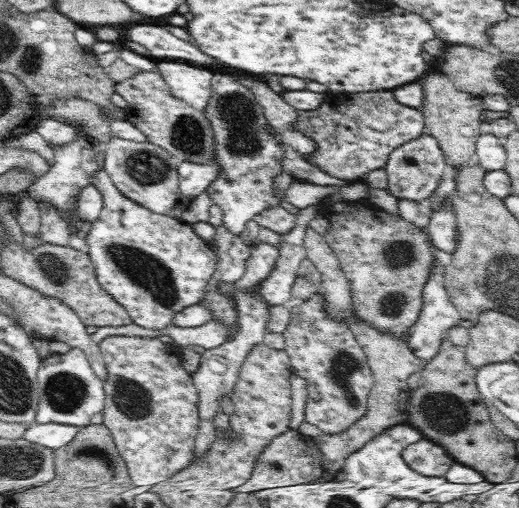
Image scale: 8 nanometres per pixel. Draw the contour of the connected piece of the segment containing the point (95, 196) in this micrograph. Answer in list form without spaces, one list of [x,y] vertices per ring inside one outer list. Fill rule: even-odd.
[[[91,184],[86,189],[78,191],[76,201],[77,206],[72,211],[62,213],[62,220],[66,221],[66,224],[69,225],[69,231],[74,234],[79,233],[78,221],[84,220],[90,223],[96,221],[100,217],[102,207],[104,207],[100,191]]]

